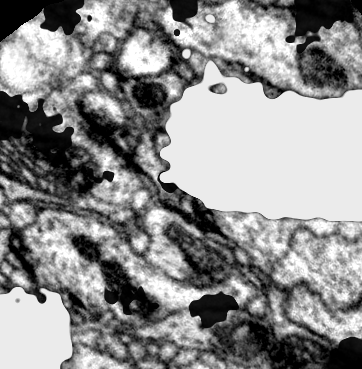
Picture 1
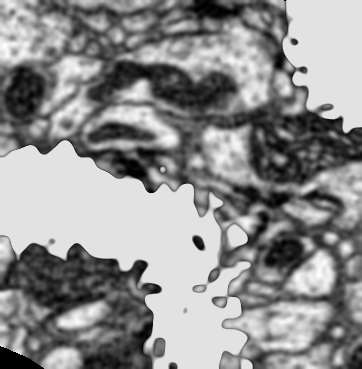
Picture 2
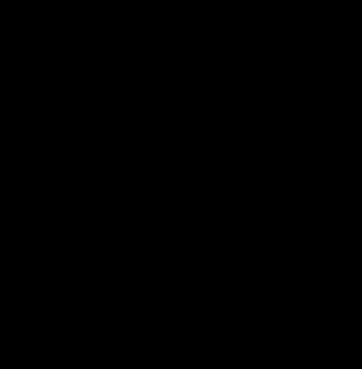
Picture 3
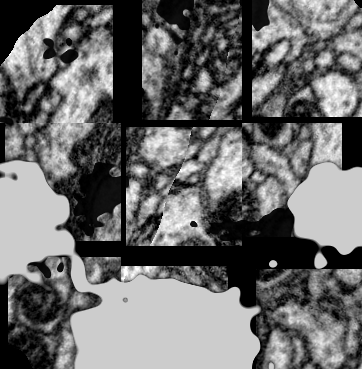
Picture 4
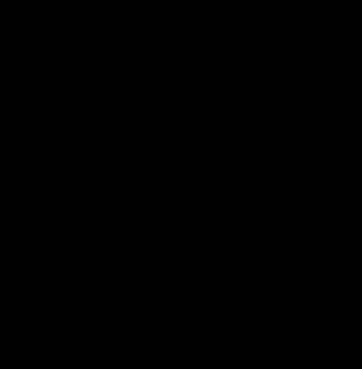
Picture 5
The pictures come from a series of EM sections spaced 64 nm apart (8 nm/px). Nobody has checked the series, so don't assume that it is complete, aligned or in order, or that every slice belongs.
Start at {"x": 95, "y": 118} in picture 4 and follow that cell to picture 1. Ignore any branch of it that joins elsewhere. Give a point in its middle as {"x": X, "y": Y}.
{"x": 97, "y": 267}

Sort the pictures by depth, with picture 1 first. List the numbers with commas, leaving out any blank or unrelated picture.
1, 2, 4

